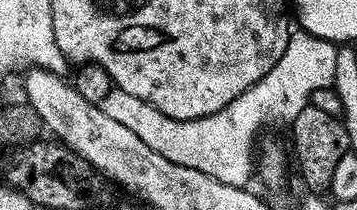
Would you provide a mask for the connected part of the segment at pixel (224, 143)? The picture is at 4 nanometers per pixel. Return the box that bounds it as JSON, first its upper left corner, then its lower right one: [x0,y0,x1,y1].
[99,29,338,187]

